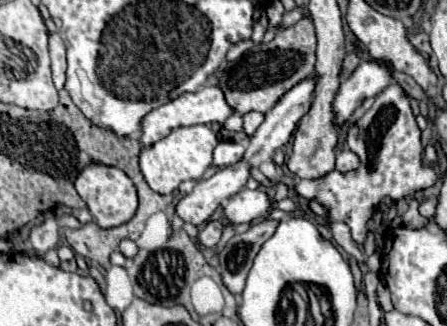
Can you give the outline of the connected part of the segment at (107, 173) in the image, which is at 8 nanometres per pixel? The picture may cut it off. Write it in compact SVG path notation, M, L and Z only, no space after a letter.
M90 164L86 166L80 176L76 178L76 190L82 196L82 200L86 202L88 210L92 212L92 216L96 218L100 228L112 228L112 226L120 226L124 222L128 222L136 210L138 210L138 194L136 194L136 186L132 184L132 180L118 168L110 168L110 166L100 166L100 164Z

